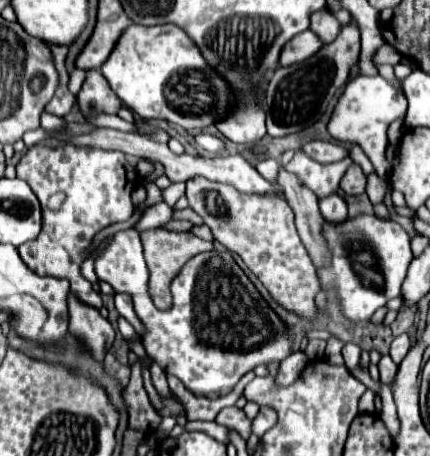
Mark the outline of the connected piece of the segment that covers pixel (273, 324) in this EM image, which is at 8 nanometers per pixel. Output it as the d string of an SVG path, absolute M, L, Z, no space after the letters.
M128 228L128 230L116 232L110 246L96 260L96 274L100 280L108 282L116 292L128 292L132 296L136 316L148 328L144 342L150 348L150 354L164 368L166 374L178 376L184 382L184 386L192 390L194 394L202 394L202 396L214 396L216 393L227 394L246 372L254 370L260 364L280 362L290 354L292 338L284 322L270 310L270 306L262 300L262 296L254 288L254 284L246 278L242 268L234 262L232 254L226 250L202 252L184 264L184 268L172 282L174 304L166 312L158 310L152 304L152 298L148 294L148 268L142 256L140 234L136 230Z

